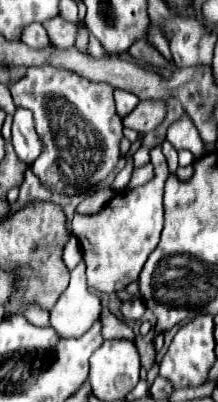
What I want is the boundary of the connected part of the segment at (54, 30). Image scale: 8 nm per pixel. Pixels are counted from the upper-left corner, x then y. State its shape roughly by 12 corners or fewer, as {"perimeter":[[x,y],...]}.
{"perimeter":[[61,16],[43,22],[49,42],[57,48],[75,44],[77,26]]}

